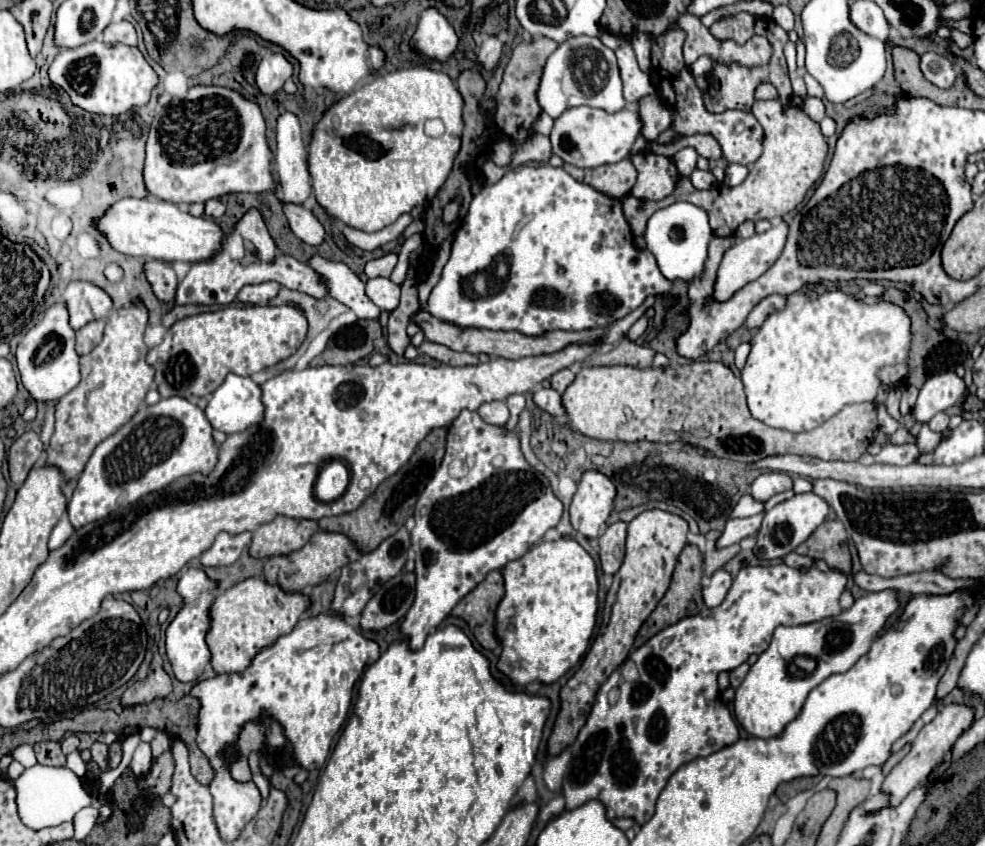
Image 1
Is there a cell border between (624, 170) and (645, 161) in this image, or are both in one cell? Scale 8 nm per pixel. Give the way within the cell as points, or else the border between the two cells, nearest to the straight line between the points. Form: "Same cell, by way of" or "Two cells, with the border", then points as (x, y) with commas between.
Two cells, with the border (630, 194), (637, 180), (637, 169), (631, 163), (631, 155), (640, 153), (645, 148)

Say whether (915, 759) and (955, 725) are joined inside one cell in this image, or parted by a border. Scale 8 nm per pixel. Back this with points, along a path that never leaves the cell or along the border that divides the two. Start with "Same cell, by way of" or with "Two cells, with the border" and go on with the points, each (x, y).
Same cell, by way of (925, 756)

